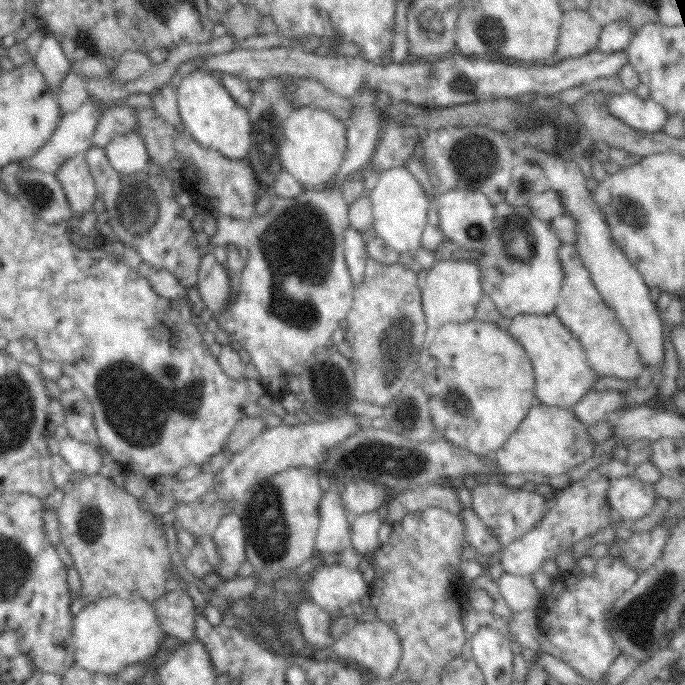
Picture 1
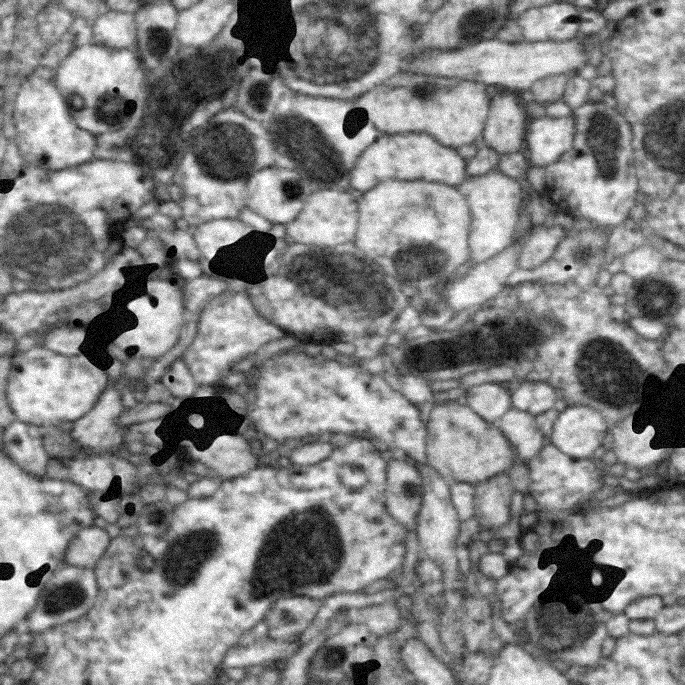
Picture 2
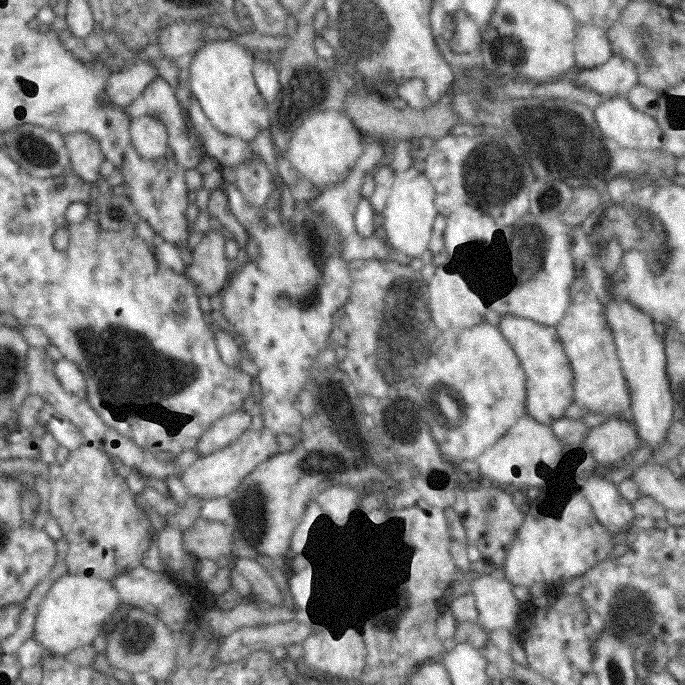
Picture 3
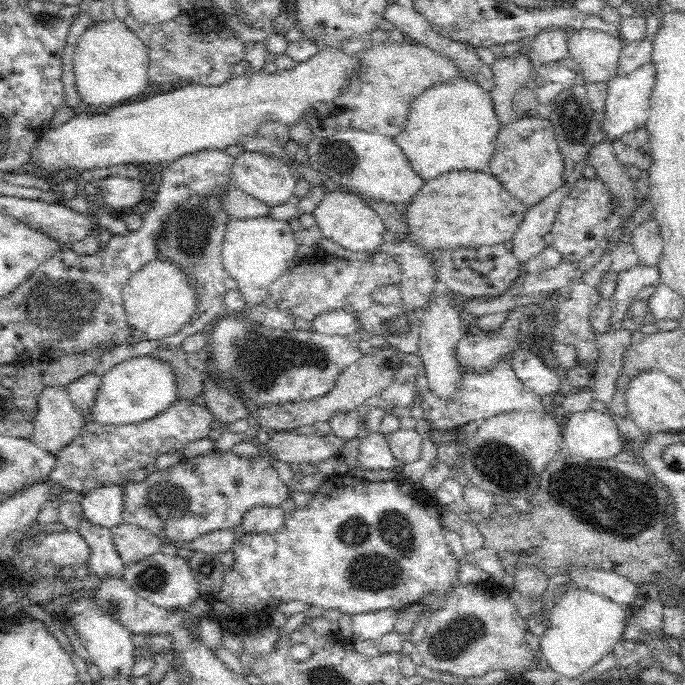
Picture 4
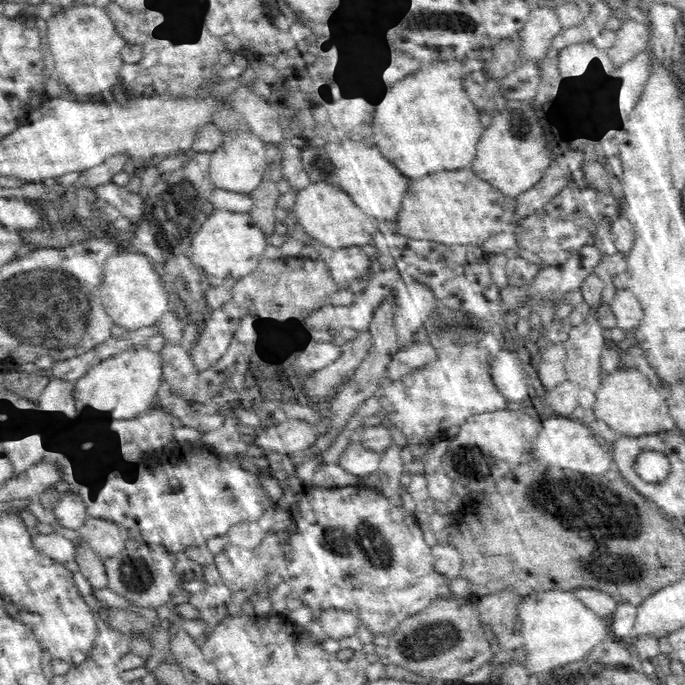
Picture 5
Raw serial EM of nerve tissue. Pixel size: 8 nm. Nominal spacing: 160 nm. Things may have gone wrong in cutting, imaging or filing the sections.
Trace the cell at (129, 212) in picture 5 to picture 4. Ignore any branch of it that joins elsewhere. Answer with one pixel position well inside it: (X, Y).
(118, 193)

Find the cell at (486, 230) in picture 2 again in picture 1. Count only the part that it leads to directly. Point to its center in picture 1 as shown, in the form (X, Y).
(551, 441)

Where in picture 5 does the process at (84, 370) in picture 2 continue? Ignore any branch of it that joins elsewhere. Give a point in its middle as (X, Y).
(126, 386)

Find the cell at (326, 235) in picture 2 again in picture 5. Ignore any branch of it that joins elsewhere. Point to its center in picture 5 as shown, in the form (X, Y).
(327, 213)

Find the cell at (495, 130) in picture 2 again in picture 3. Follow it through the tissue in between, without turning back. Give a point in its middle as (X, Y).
(611, 442)

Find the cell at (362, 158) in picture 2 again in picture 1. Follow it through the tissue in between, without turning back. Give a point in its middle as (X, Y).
(562, 374)

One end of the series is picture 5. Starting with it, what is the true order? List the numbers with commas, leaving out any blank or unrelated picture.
5, 4, 1, 3, 2

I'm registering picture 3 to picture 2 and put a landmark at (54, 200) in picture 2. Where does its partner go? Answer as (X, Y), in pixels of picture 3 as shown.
(403, 27)

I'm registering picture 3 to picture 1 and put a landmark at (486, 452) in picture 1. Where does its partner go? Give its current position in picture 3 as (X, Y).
(476, 464)

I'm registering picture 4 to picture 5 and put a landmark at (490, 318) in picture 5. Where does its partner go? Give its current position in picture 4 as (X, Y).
(516, 314)

